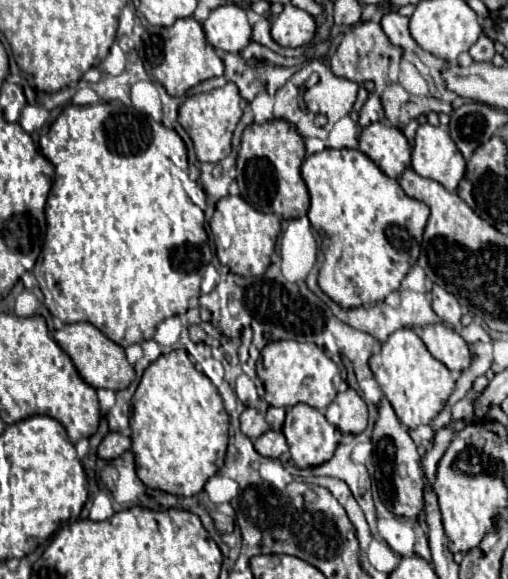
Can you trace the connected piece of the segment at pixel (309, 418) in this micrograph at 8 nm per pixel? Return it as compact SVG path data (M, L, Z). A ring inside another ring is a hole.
M298 403L298 405L290 407L290 409L286 409L286 423L282 427L282 433L284 433L286 441L288 441L292 461L300 469L316 467L316 465L322 465L326 461L330 461L330 457L334 455L336 445L340 443L342 438L339 429L336 429L334 425L330 425L326 421L326 417L318 409L306 405L306 403Z

